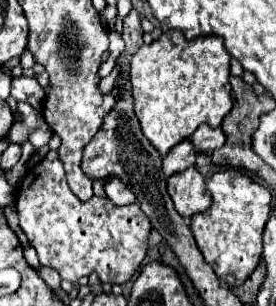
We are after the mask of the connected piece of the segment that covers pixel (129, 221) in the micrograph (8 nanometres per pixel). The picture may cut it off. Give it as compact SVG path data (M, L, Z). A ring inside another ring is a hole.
M42 159L18 185L16 193L16 211L18 211L18 225L26 233L30 245L36 249L40 265L48 265L60 273L62 279L76 283L80 277L98 273L98 279L102 283L126 283L134 271L140 267L146 249L148 249L148 235L150 235L150 221L142 213L140 205L114 205L108 197L92 197L90 201L82 203L68 187L66 183L66 171L62 167L62 161L48 161Z

